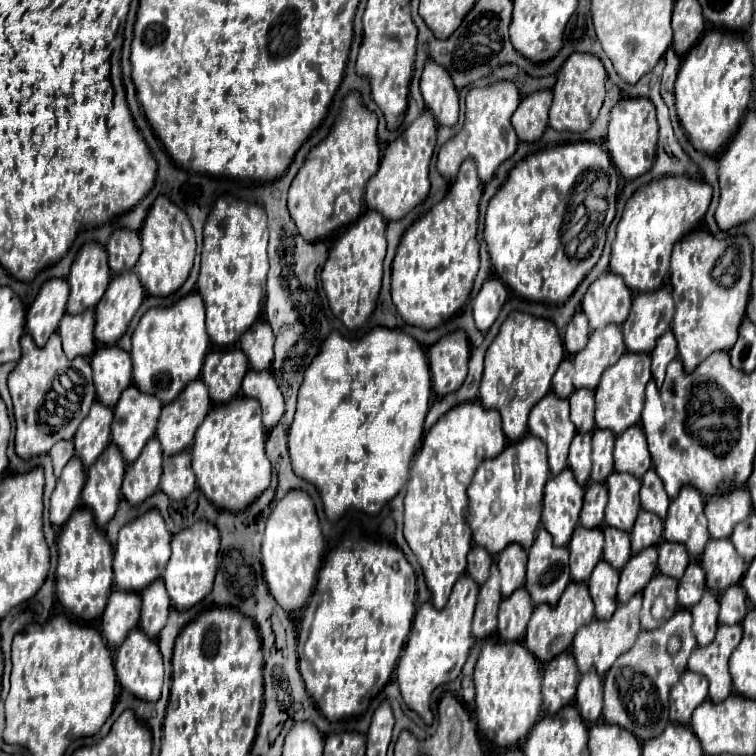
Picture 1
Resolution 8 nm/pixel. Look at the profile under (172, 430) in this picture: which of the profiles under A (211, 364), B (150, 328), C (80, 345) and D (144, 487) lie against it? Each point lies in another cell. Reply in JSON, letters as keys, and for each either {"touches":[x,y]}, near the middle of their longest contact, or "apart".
{"A":{"touches":[207,389]},"B":{"touches":[180,391]},"C":"apart","D":{"touches":[160,445]}}

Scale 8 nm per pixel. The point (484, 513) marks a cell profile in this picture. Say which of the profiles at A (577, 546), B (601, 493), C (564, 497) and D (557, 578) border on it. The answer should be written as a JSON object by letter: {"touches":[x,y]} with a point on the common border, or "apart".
{"A":"apart","B":"apart","C":{"touches":[542,501]},"D":{"touches":[535,537]}}

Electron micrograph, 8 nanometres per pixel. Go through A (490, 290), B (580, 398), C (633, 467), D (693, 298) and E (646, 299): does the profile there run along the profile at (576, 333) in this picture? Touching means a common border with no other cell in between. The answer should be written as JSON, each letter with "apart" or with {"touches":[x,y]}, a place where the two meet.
{"A":"apart","B":"apart","C":"apart","D":"apart","E":"apart"}

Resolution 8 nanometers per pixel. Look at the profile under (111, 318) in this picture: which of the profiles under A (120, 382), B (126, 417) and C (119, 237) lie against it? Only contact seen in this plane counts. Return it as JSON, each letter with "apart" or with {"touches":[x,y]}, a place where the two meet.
{"A":{"touches":[107,344]},"B":"apart","C":{"touches":[123,272]}}

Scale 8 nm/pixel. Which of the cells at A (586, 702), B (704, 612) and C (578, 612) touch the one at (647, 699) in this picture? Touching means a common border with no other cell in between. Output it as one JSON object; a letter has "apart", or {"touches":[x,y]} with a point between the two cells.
{"A":{"touches":[602,698]},"B":{"touches":[691,627]},"C":"apart"}

